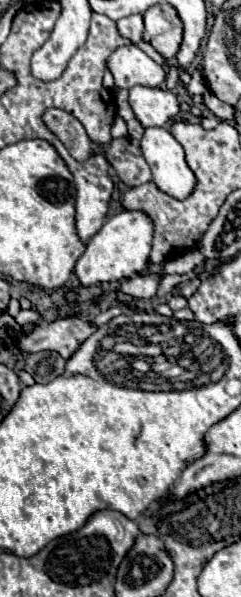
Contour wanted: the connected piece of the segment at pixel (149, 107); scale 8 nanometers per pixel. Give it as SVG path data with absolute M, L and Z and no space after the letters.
M134 86L134 88L130 88L128 104L130 104L136 120L144 128L164 126L168 120L172 120L180 112L176 96L164 88Z

